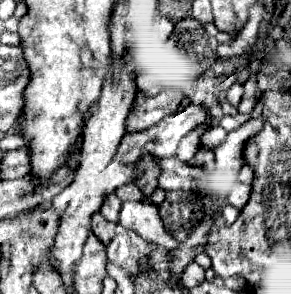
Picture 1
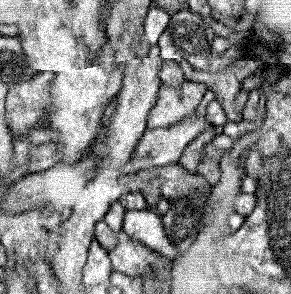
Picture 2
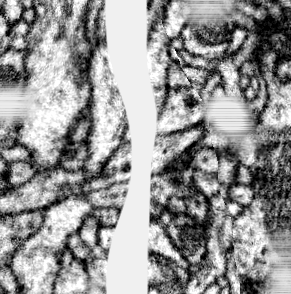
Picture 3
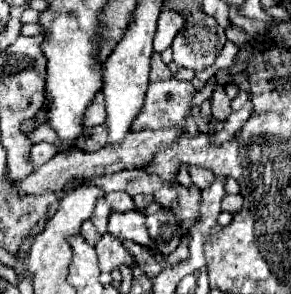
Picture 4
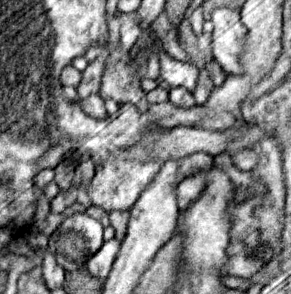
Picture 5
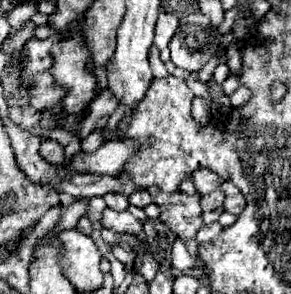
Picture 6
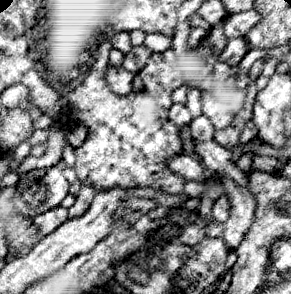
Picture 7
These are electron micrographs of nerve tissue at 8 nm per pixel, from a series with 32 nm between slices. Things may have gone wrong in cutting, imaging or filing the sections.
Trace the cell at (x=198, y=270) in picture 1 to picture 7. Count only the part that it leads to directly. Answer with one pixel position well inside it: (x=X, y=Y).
(x=212, y=9)

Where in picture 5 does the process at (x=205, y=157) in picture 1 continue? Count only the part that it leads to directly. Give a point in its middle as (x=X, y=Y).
(x=93, y=105)

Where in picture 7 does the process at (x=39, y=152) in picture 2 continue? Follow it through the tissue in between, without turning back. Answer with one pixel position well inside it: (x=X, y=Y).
(x=220, y=212)

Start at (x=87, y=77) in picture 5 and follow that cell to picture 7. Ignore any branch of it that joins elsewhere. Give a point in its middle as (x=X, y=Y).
(x=133, y=61)

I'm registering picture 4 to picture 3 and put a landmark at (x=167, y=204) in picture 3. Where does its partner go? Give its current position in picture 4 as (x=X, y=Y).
(x=156, y=194)

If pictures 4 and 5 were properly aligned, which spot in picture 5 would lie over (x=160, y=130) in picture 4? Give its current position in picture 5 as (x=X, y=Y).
(x=128, y=161)

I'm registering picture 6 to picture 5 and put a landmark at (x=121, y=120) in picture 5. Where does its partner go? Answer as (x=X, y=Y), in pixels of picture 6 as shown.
(x=172, y=172)

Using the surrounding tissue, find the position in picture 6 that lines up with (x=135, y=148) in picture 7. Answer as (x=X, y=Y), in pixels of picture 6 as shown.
(x=154, y=139)

